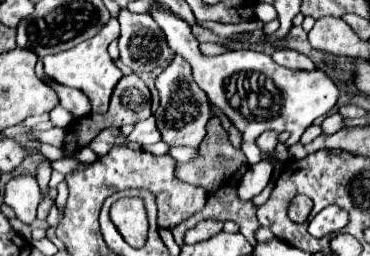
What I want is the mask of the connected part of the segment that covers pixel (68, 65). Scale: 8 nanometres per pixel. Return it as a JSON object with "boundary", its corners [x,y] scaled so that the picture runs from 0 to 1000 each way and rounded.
{"boundary":[[[303,74],[259,145],[249,145],[249,152],[238,152],[238,160],[222,160],[222,168],[205,176],[200,191],[184,191],[184,199],[168,199],[168,207],[151,207],[151,215],[114,223],[124,293],[130,293],[135,309],[146,309],[151,324],[178,332],[178,340],[216,348],[216,355],[227,355],[227,363],[243,379],[249,441],[281,449],[281,441],[292,434],[292,402],[297,402],[303,348],[308,348],[314,324],[330,309],[330,277],[308,254],[308,238],[303,238],[297,215],[292,215],[292,176],[319,145],[319,121],[324,121],[319,82]]]}

